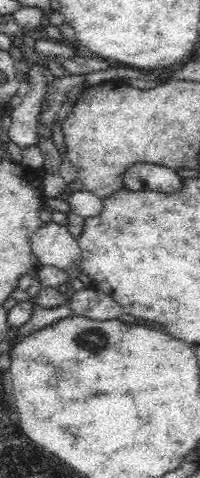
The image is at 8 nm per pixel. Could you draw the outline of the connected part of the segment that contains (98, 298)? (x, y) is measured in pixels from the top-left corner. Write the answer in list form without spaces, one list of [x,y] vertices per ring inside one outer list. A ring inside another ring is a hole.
[[[84,288],[80,291],[69,293],[68,304],[74,316],[87,317],[92,320],[113,320],[113,319],[131,319],[126,313],[123,313],[120,305],[98,290]]]

